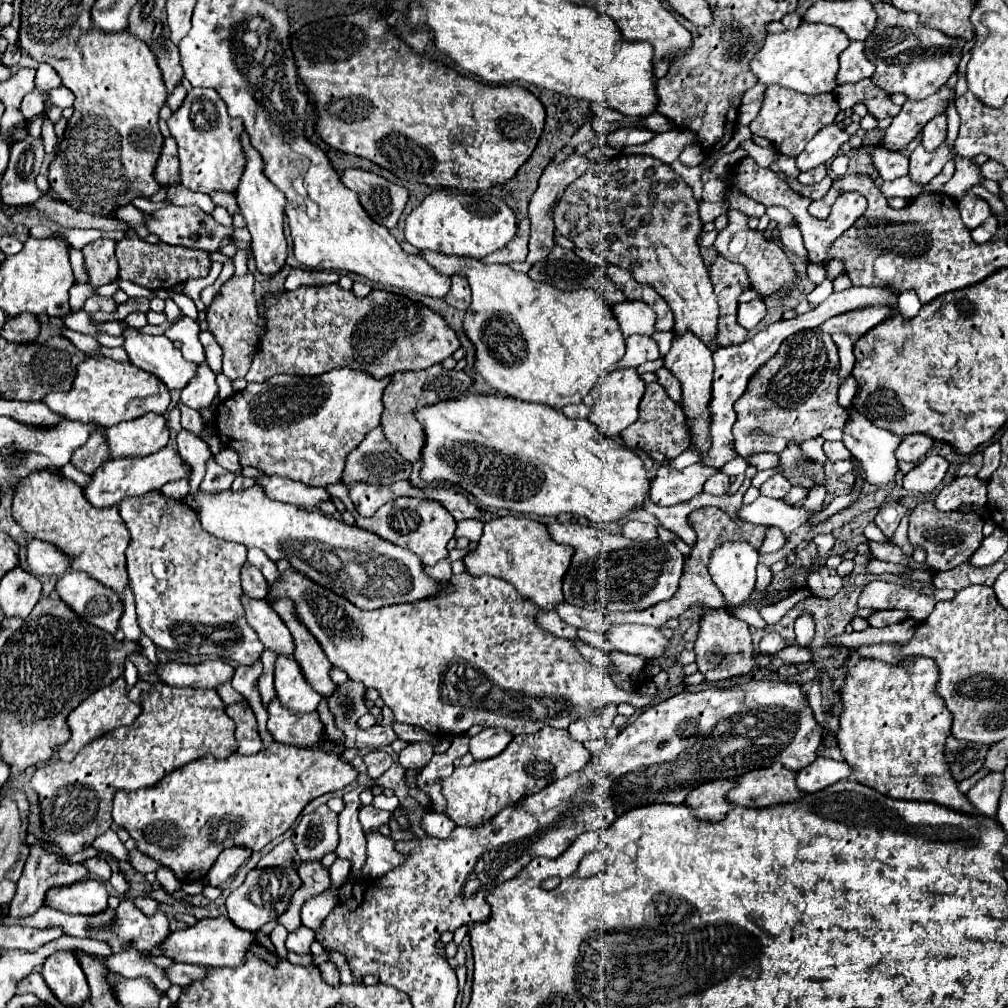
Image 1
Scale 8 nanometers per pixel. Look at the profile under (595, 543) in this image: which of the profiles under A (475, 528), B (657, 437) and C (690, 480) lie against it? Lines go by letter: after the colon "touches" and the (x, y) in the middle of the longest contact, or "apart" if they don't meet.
A: apart
B: apart
C: apart

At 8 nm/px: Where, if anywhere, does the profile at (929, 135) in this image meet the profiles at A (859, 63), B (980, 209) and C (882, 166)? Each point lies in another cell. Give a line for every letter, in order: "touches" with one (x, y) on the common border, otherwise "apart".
A: apart
B: apart
C: apart

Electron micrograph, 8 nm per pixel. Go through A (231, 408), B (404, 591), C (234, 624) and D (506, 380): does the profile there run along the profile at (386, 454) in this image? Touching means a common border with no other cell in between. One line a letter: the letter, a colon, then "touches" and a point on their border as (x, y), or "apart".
A: touches (352, 449)
B: apart
C: apart
D: apart

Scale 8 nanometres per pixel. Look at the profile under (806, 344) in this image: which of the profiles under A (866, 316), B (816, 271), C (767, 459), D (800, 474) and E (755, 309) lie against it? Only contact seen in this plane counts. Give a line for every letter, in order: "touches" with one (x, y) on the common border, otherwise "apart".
A: touches (823, 332)
B: apart
C: touches (762, 452)
D: touches (788, 445)
E: apart

